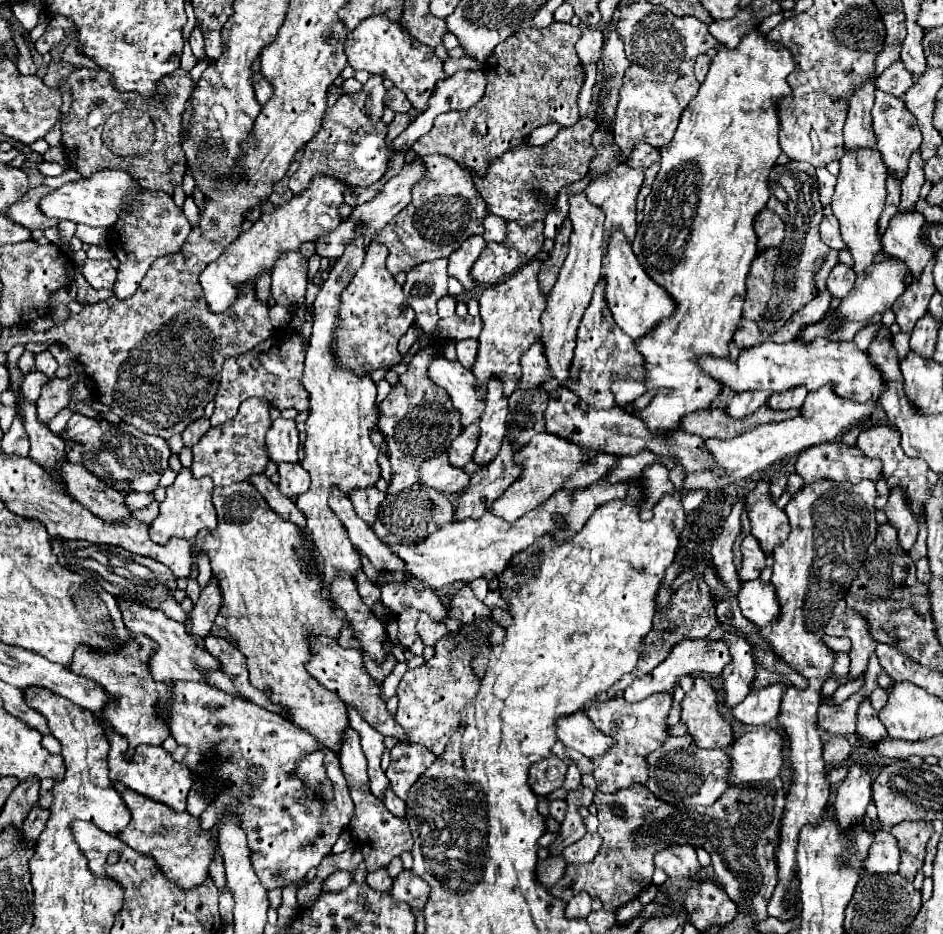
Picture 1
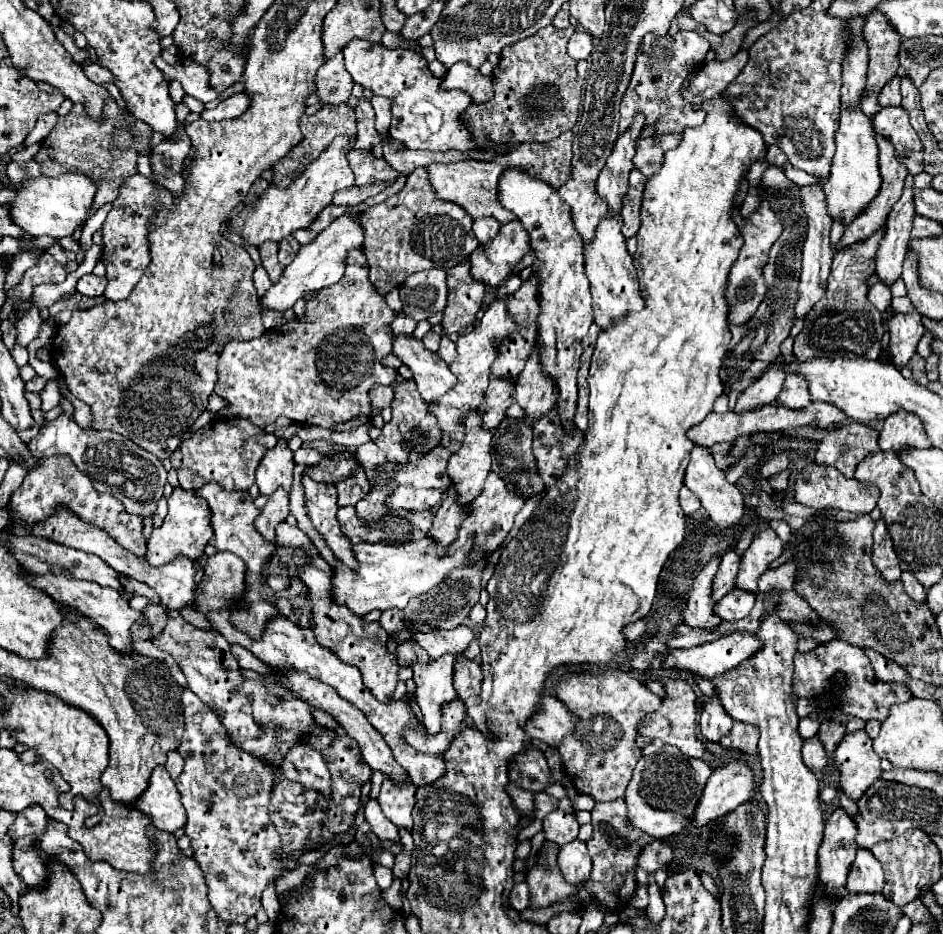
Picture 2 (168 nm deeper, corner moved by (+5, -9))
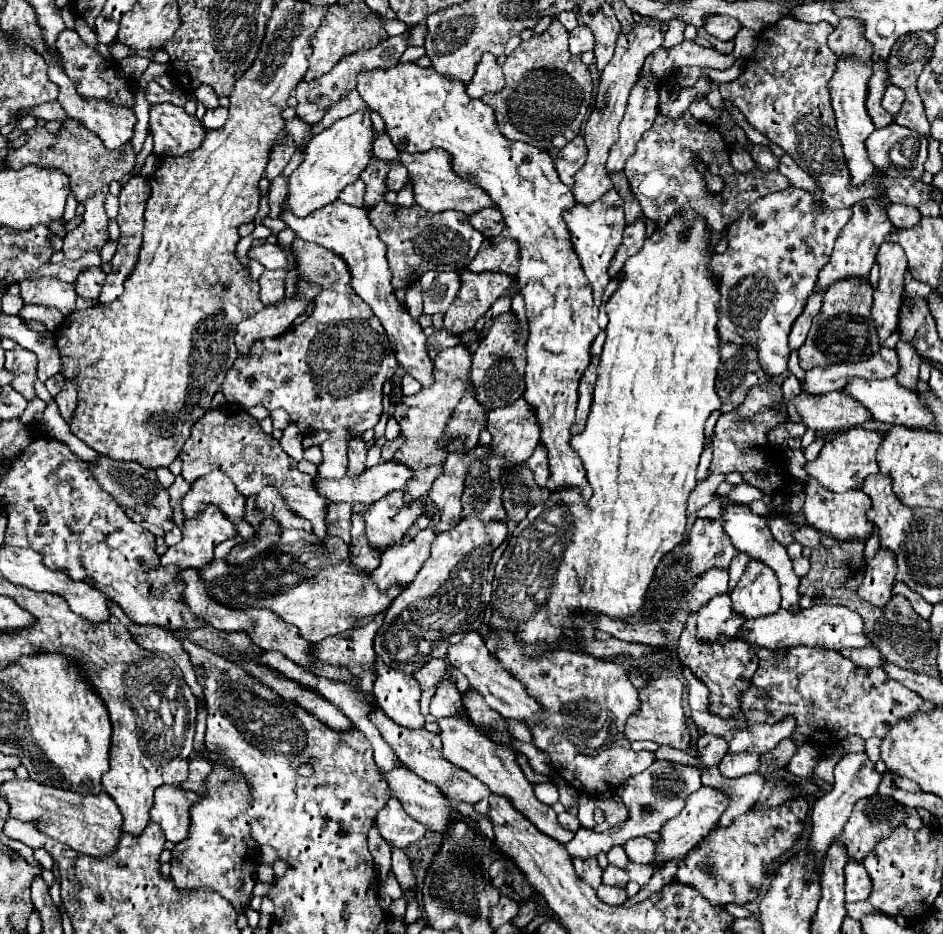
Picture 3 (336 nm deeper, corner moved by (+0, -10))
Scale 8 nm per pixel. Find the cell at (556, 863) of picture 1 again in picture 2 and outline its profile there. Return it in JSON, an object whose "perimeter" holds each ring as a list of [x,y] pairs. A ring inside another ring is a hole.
{"perimeter":[[[518,883],[518,885],[514,885],[510,889],[508,905],[512,909],[518,909],[518,911],[524,911],[528,907],[528,889],[526,889],[526,883]]]}

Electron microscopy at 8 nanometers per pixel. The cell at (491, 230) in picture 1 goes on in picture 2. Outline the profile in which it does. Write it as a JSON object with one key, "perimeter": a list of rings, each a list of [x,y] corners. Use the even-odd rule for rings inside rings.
{"perimeter":[[[492,217],[476,219],[476,221],[472,223],[472,231],[474,231],[474,235],[476,235],[476,239],[478,239],[480,243],[486,243],[486,241],[494,239],[496,233],[498,233],[498,229],[500,229],[500,223],[498,223],[496,219],[492,219]]]}

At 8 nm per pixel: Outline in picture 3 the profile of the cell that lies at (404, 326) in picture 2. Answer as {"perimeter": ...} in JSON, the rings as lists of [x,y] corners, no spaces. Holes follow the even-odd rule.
{"perimeter":[[[419,284],[407,288],[407,296],[405,296],[405,306],[411,314],[413,320],[419,320],[419,316],[423,314],[423,298],[421,298],[421,290]]]}

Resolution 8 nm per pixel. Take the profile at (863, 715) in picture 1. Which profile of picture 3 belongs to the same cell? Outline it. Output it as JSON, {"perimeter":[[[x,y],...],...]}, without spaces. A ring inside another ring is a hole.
{"perimeter":[[[861,752],[859,760],[855,760],[855,762],[851,762],[849,756],[843,756],[843,760],[839,760],[839,764],[835,766],[835,784],[833,784],[833,790],[829,794],[823,794],[821,798],[817,798],[813,808],[811,808],[813,832],[811,832],[811,838],[809,838],[809,842],[811,842],[809,848],[817,856],[817,866],[821,864],[821,858],[823,858],[827,846],[833,842],[833,838],[837,838],[843,832],[855,802],[859,802],[861,798],[873,796],[877,792],[879,784],[881,784],[881,774],[875,770],[875,764],[867,758],[865,752]]]}

